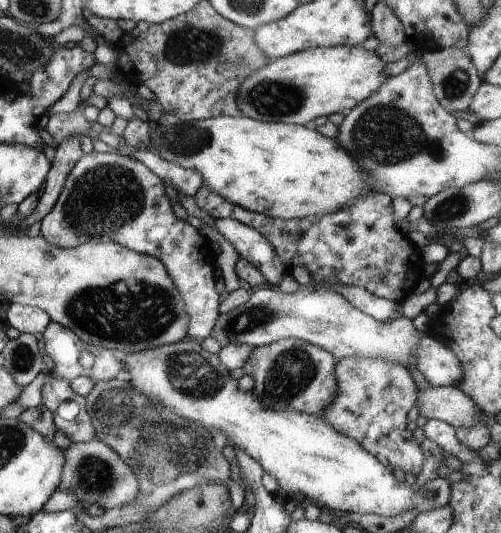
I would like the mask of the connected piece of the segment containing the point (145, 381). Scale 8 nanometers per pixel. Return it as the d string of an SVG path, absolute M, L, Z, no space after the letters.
M185 338L184 340L178 341L176 344L166 344L161 347L140 351L138 353L124 354L122 363L124 363L124 369L126 369L126 372L123 373L122 377L128 379L130 381L130 385L132 385L134 389L142 391L142 393L144 393L150 401L160 401L163 407L170 407L170 411L176 411L176 415L178 415L178 417L190 419L193 423L200 423L202 427L208 427L208 431L210 432L222 431L222 433L224 433L224 435L228 438L228 441L233 448L236 447L236 449L240 449L240 447L242 447L242 449L244 449L244 453L248 453L254 461L260 463L260 467L262 467L264 472L266 471L266 473L269 473L272 477L274 477L274 479L276 479L276 481L278 481L278 487L280 487L279 489L283 489L288 495L302 493L302 495L306 495L308 499L312 499L314 504L321 509L357 512L359 514L376 514L382 517L395 517L396 515L406 513L409 509L410 511L417 509L420 513L424 511L432 511L432 509L438 509L449 504L451 485L447 479L437 477L431 481L426 481L422 487L414 487L414 483L410 485L410 487L406 483L401 484L401 482L396 479L394 470L390 467L386 467L384 463L380 463L380 459L378 459L376 455L372 455L370 451L366 451L360 443L356 443L356 439L352 439L352 437L348 437L348 435L344 435L344 433L340 433L340 431L332 429L332 425L330 425L330 423L326 423L324 419L319 419L317 416L296 411L274 411L274 409L264 409L264 407L262 407L262 403L256 399L254 391L240 391L238 373L228 371L228 369L220 363L218 355L216 353L208 353L206 349L202 349L201 343L202 341L200 340Z

